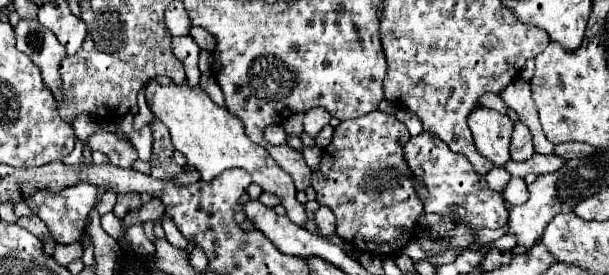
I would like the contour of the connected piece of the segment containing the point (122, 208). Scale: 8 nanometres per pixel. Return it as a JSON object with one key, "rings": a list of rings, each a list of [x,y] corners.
{"rings":[[[118,194],[113,213],[115,213],[119,219],[123,219],[123,217],[125,217],[125,213],[129,213],[131,209],[137,209],[137,207],[141,207],[140,194]]]}

